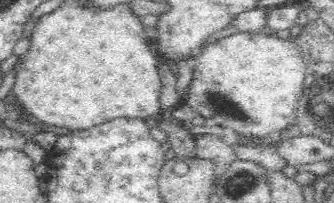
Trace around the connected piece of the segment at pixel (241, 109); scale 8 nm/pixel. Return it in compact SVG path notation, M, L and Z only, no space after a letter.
M236 32L226 38L220 38L214 44L208 44L198 60L192 62L194 78L189 90L182 98L197 115L201 115L209 123L220 125L244 137L266 138L279 135L297 120L296 112L302 97L302 86L305 82L306 66L298 46L289 39L280 39L268 32Z

